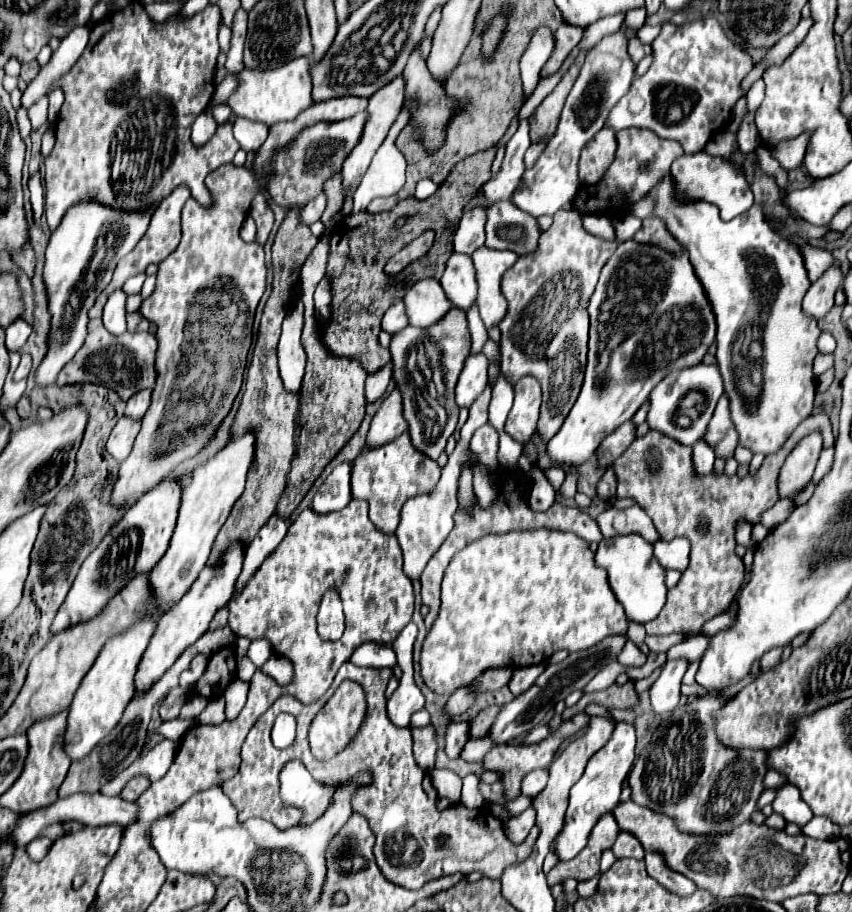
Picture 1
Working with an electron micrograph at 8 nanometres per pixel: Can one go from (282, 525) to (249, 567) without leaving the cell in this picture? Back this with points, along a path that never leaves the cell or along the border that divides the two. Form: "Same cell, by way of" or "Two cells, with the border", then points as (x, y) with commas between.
Same cell, by way of (277, 536)

